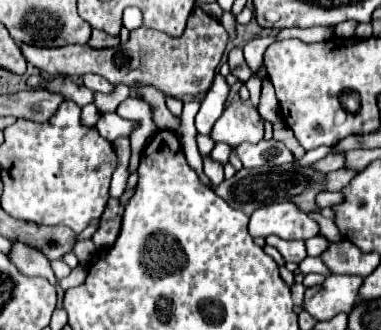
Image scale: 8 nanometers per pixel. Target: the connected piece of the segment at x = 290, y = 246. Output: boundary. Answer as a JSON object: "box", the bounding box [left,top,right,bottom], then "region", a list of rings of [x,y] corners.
{"box":[267,236,307,262],"region":[[[269,236],[267,238],[267,244],[271,244],[271,246],[275,246],[281,254],[283,254],[283,258],[285,258],[285,262],[301,262],[305,256],[307,256],[307,252],[305,252],[305,244],[299,240],[299,242],[285,242],[283,238],[279,238],[279,236]]]}

